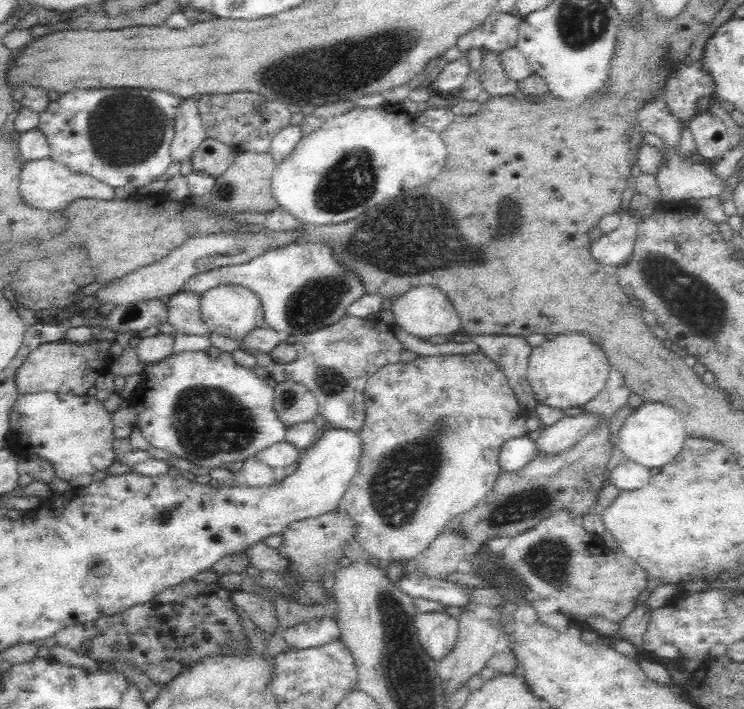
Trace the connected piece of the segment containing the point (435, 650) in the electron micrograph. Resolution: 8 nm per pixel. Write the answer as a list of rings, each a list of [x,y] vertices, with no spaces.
[[[440,612],[415,614],[416,634],[426,654],[442,660],[454,648],[458,638],[458,618]]]

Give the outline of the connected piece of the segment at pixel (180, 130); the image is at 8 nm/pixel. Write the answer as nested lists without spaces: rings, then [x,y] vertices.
[[[181,99],[176,110],[175,133],[169,146],[169,155],[171,162],[181,163],[192,156],[205,137],[205,131],[201,126],[198,105],[194,99]]]

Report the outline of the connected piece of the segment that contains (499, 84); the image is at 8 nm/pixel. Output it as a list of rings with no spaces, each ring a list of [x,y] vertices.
[[[484,51],[482,65],[478,69],[483,90],[490,96],[513,95],[518,92],[517,82],[510,80],[503,67],[502,54]]]

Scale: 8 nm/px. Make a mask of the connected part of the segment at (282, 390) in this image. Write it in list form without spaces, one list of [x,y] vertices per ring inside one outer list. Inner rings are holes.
[[[296,382],[277,383],[275,387],[275,413],[287,427],[299,422],[312,421],[318,413],[313,394]]]

